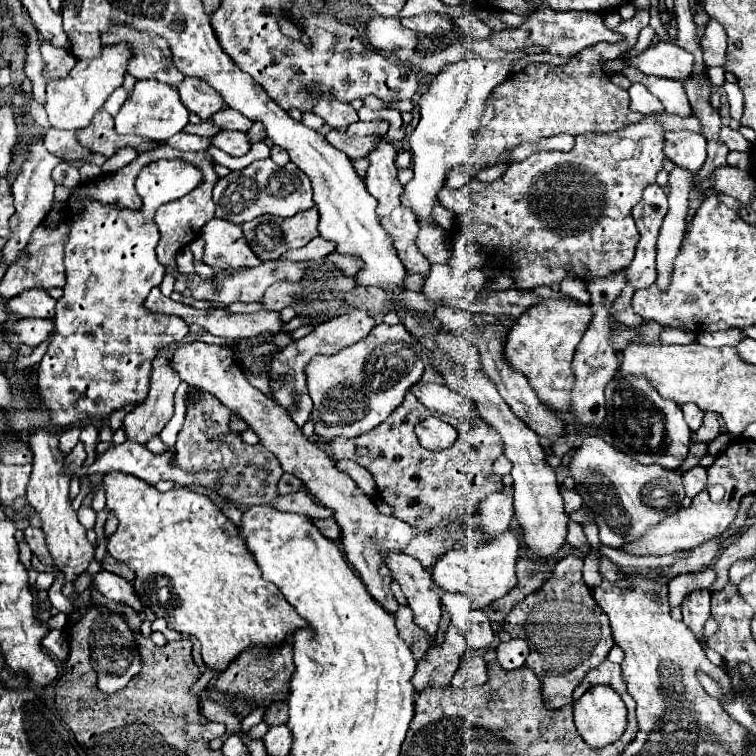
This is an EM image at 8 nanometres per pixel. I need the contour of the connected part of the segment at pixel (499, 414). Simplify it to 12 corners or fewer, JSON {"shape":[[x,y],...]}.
{"shape":[[442,371],[448,389],[476,401],[512,463],[524,541],[550,559],[568,515],[538,435],[492,379]]}

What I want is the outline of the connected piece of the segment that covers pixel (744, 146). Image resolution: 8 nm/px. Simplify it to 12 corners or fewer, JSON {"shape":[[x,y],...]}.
{"shape":[[722,125],[718,139],[730,151],[748,151],[750,141]]}

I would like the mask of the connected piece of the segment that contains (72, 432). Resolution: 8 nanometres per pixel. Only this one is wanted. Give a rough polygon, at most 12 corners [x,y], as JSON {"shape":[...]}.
{"shape":[[80,425],[62,431],[60,441],[66,453],[74,449],[80,437]]}

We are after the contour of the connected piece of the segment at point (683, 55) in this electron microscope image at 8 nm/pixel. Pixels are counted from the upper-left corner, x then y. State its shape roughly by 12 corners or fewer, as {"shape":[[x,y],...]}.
{"shape":[[660,41],[630,65],[648,75],[686,81],[694,55]]}

